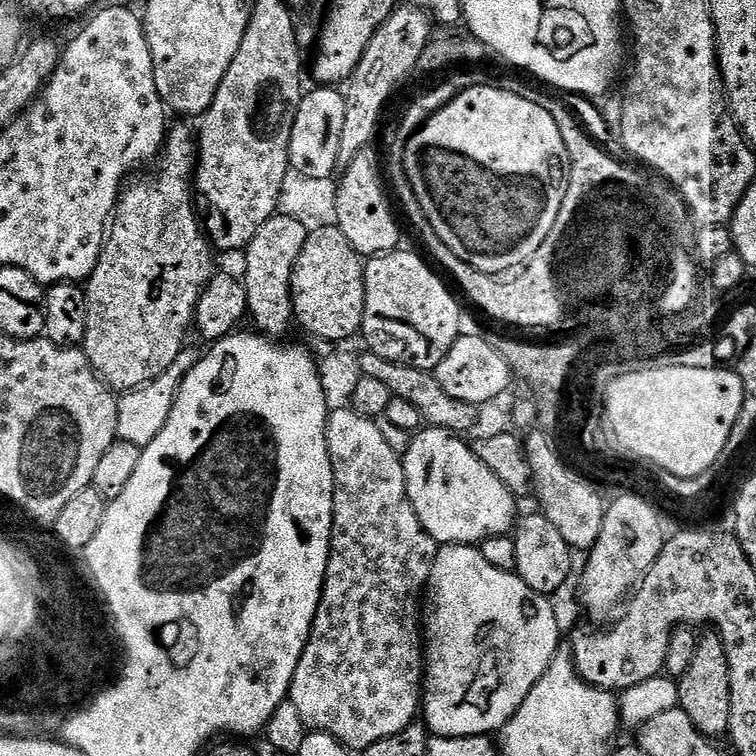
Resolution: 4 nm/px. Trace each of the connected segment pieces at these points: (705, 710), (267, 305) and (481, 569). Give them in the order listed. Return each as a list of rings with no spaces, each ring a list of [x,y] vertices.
[[[714,630],[705,631],[697,641],[694,660],[686,673],[679,679],[680,690],[679,708],[684,711],[686,718],[694,722],[694,726],[703,736],[709,738],[723,737],[730,722],[730,682],[729,660],[721,638]]]
[[[279,214],[272,216],[254,234],[244,256],[244,276],[242,285],[248,299],[247,315],[256,325],[257,333],[269,338],[284,338],[294,328],[292,311],[292,271],[296,265],[298,254],[302,254],[302,246],[308,237],[309,228],[302,222],[294,222],[294,218],[286,218]]]
[[[449,544],[437,551],[426,585],[426,615],[422,620],[422,720],[433,737],[496,734],[520,709],[561,647],[560,624],[548,600],[545,593],[530,590],[515,572],[494,570],[482,558],[479,547]]]

